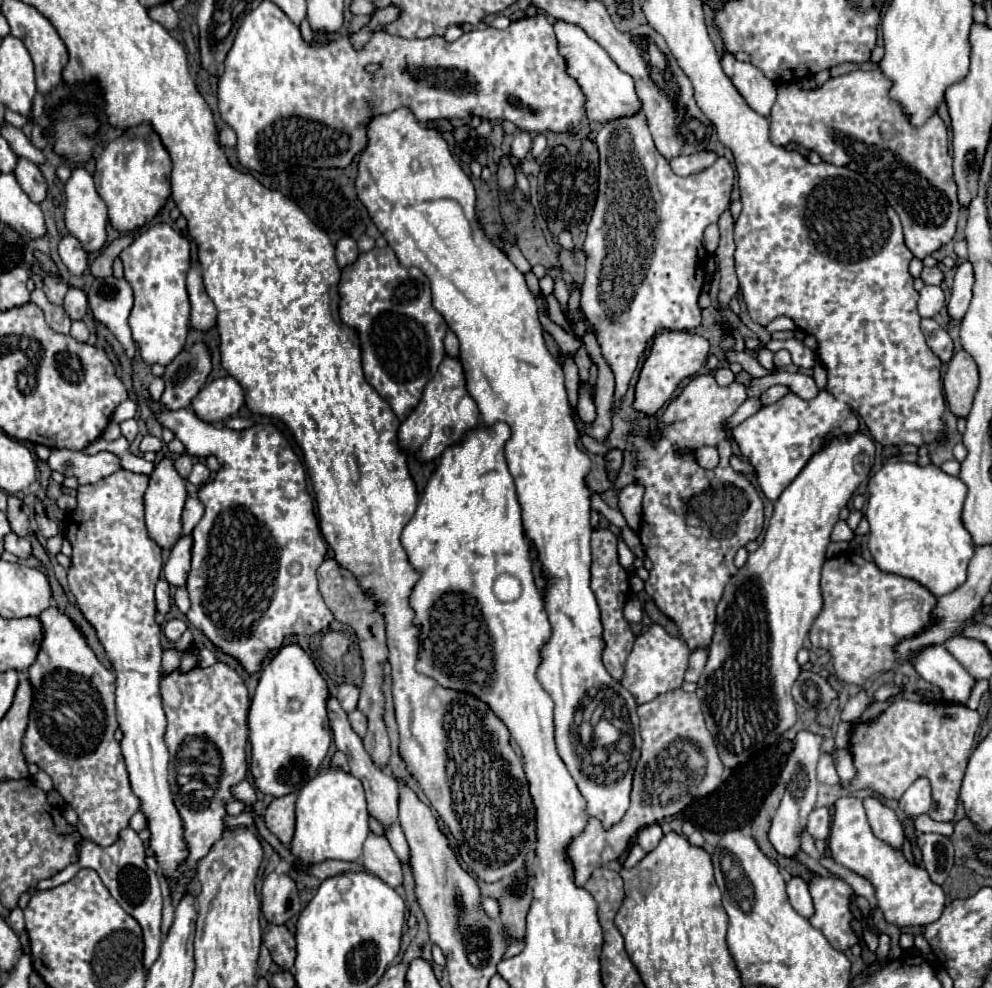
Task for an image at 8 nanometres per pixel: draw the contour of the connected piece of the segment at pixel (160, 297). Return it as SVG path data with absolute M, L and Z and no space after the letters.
M161 222L147 228L129 248L121 252L119 258L125 266L125 278L135 292L135 306L129 316L133 340L147 364L167 366L183 350L189 330L191 308L185 276L191 264L191 244L181 232Z

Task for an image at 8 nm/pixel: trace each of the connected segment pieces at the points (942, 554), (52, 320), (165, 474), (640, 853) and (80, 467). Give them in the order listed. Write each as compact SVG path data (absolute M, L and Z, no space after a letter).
M891 456L883 462L881 470L873 474L867 484L867 510L865 518L869 522L869 550L875 558L875 564L883 572L899 574L905 578L913 578L925 588L929 588L935 596L943 596L961 586L967 578L965 570L973 556L973 540L961 522L961 510L965 502L965 484L957 476L945 474L939 466L927 464L919 466L917 462L905 462L901 456Z
M33 274L33 280L35 280L37 288L35 288L35 292L31 292L31 300L45 312L45 320L47 320L47 324L49 324L55 332L59 332L59 334L69 334L71 320L69 320L69 316L65 314L63 306L55 306L55 304L51 304L51 302L45 298L45 294L43 294L43 278L41 278L39 274Z
M169 458L161 460L151 472L149 488L145 492L145 524L147 524L151 540L163 550L171 550L181 538L181 512L185 506L185 498L187 498L185 480L177 474Z
M633 846L631 850L629 850L629 854L627 854L627 858L625 858L625 862L623 862L623 866L625 868L633 868L637 862L641 862L641 858L645 858L645 850L641 850L641 846Z
M51 450L47 464L51 470L61 472L63 476L79 478L79 484L95 484L121 468L119 458L111 452L85 456L83 452L75 450Z

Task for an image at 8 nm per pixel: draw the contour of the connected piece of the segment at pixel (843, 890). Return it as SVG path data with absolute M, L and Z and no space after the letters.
M813 876L809 890L815 904L815 914L809 918L809 922L825 934L835 950L845 952L857 944L857 936L849 926L849 898L853 894L851 886L839 878Z

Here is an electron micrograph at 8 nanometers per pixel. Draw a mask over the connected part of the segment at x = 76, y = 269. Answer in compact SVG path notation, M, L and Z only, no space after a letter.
M67 234L61 244L59 244L59 256L63 260L63 264L69 268L69 272L73 276L81 276L87 268L87 254L83 252L81 244L71 236Z

